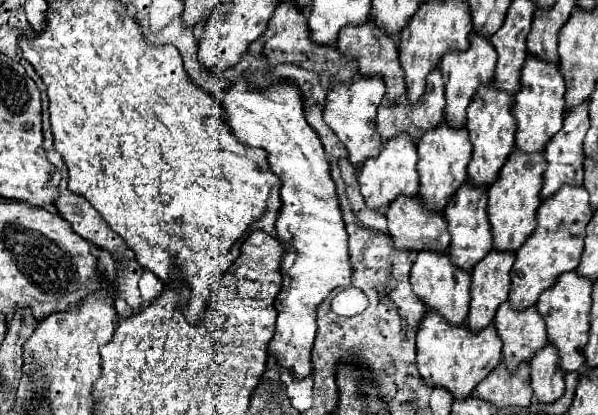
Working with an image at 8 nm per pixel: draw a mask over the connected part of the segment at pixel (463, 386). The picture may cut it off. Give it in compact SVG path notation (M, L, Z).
M429 310L417 330L417 368L431 386L447 388L455 398L469 396L475 386L501 362L501 340L495 324L473 332L467 324L451 324L437 310Z

